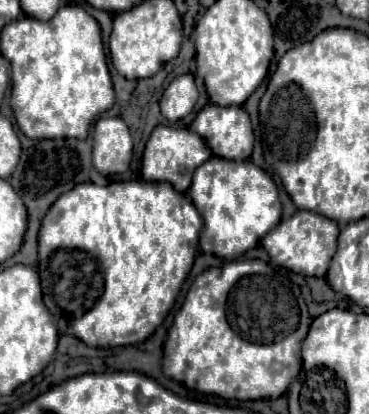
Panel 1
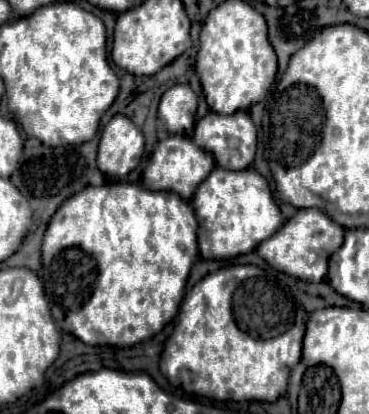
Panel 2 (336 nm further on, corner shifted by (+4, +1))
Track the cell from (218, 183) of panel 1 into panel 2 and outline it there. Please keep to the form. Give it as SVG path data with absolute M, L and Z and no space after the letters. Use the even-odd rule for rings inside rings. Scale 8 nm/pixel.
M216 167L210 179L198 187L192 197L192 207L198 219L198 245L204 259L232 259L250 253L282 227L284 217L272 199L268 181L256 169L228 171Z

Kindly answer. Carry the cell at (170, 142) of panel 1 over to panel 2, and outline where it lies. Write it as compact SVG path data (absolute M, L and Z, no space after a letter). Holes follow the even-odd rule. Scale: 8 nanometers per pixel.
M170 135L168 139L158 141L148 167L142 173L142 181L144 181L144 187L150 191L174 191L188 201L192 199L196 187L210 175L214 165L216 165L214 155L196 147L188 137Z

